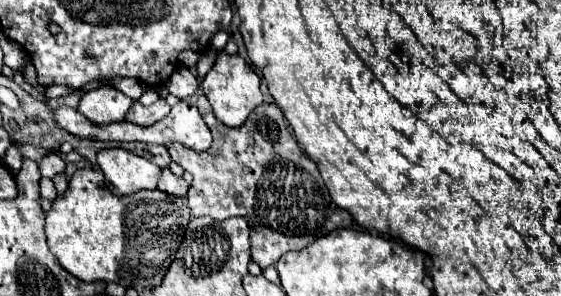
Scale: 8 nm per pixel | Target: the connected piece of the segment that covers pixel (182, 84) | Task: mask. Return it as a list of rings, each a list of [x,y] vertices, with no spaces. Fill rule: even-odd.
[[[179,67],[173,73],[173,77],[167,81],[167,89],[179,101],[185,101],[185,99],[189,99],[189,97],[195,95],[195,91],[199,89],[199,81],[191,75],[191,71],[187,67]]]

